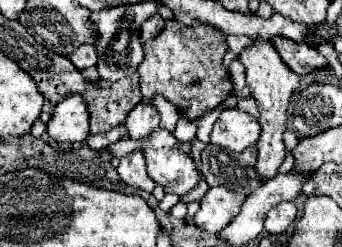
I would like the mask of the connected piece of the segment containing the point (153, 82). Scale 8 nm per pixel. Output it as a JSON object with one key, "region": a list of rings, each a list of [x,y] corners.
{"region":[[[175,19],[165,21],[163,31],[145,43],[143,51],[145,59],[137,69],[141,95],[149,99],[161,93],[189,119],[199,119],[199,115],[213,111],[233,93],[231,73],[223,65],[227,39],[209,23],[195,21],[193,25],[183,25]]]}

